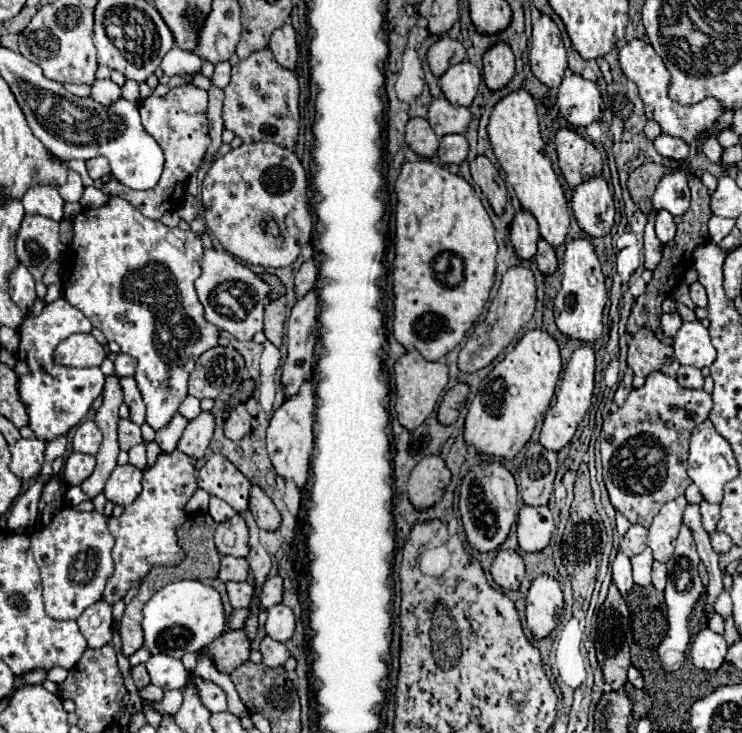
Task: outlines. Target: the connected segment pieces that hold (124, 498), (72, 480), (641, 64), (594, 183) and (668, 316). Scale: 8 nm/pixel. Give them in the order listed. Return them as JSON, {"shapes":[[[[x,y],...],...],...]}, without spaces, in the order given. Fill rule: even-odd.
{"shapes":[[[[130,463],[116,465],[110,479],[106,481],[106,499],[116,505],[130,505],[142,493],[142,471]]],[[[72,453],[66,461],[66,467],[64,467],[64,479],[68,485],[80,485],[86,477],[92,475],[94,467],[96,467],[94,455]]],[[[646,37],[644,39],[632,39],[626,45],[622,45],[618,51],[618,61],[620,61],[620,69],[624,71],[624,75],[638,85],[640,99],[644,101],[646,117],[656,121],[662,127],[662,133],[672,135],[672,137],[680,137],[690,145],[702,131],[710,129],[714,123],[718,123],[722,119],[722,113],[726,109],[714,97],[706,97],[704,101],[700,101],[696,105],[680,105],[680,103],[670,99],[670,95],[668,95],[670,71],[666,69],[664,61],[656,55],[654,47],[648,43]]],[[[602,175],[574,187],[572,211],[580,229],[592,237],[604,237],[614,225],[614,199]]],[[[674,311],[674,313],[664,313],[664,315],[660,317],[660,323],[662,323],[662,331],[664,331],[664,335],[674,337],[674,335],[678,333],[680,325],[682,325],[682,317],[680,317],[678,311]]]]}

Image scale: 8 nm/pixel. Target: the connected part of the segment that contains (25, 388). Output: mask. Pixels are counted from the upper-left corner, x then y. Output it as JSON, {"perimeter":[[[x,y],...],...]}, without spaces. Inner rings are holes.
{"perimeter":[[[66,299],[44,305],[42,313],[36,317],[26,317],[20,333],[18,359],[28,365],[28,373],[18,377],[18,393],[28,413],[28,425],[36,439],[48,443],[66,435],[92,407],[94,399],[102,393],[106,377],[99,367],[92,369],[72,369],[54,363],[56,345],[75,333],[90,333],[92,323],[84,317],[80,309],[70,305]]]}

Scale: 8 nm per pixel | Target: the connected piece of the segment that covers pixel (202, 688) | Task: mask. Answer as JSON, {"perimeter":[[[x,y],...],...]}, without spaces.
{"perimeter":[[[196,679],[196,687],[200,691],[200,699],[206,705],[206,709],[210,713],[220,713],[220,711],[228,711],[228,703],[226,703],[226,693],[214,685],[212,681],[204,681],[204,679]]]}

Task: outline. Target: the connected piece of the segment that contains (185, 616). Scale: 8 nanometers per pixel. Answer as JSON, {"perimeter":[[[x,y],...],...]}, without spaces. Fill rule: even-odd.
{"perimeter":[[[176,581],[168,583],[160,591],[156,591],[150,601],[142,609],[142,629],[144,629],[144,647],[156,655],[164,653],[176,659],[182,659],[184,653],[198,653],[208,647],[214,639],[218,639],[224,631],[224,609],[218,591],[200,583],[200,581]],[[174,633],[176,637],[164,637]],[[172,643],[172,645],[170,645]],[[170,645],[170,647],[168,647]]]}

